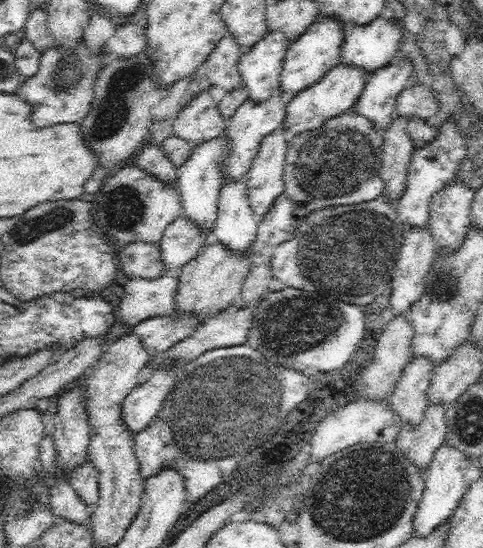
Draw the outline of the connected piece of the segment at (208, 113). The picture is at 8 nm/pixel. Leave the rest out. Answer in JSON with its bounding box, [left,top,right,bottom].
[171,91,228,148]

